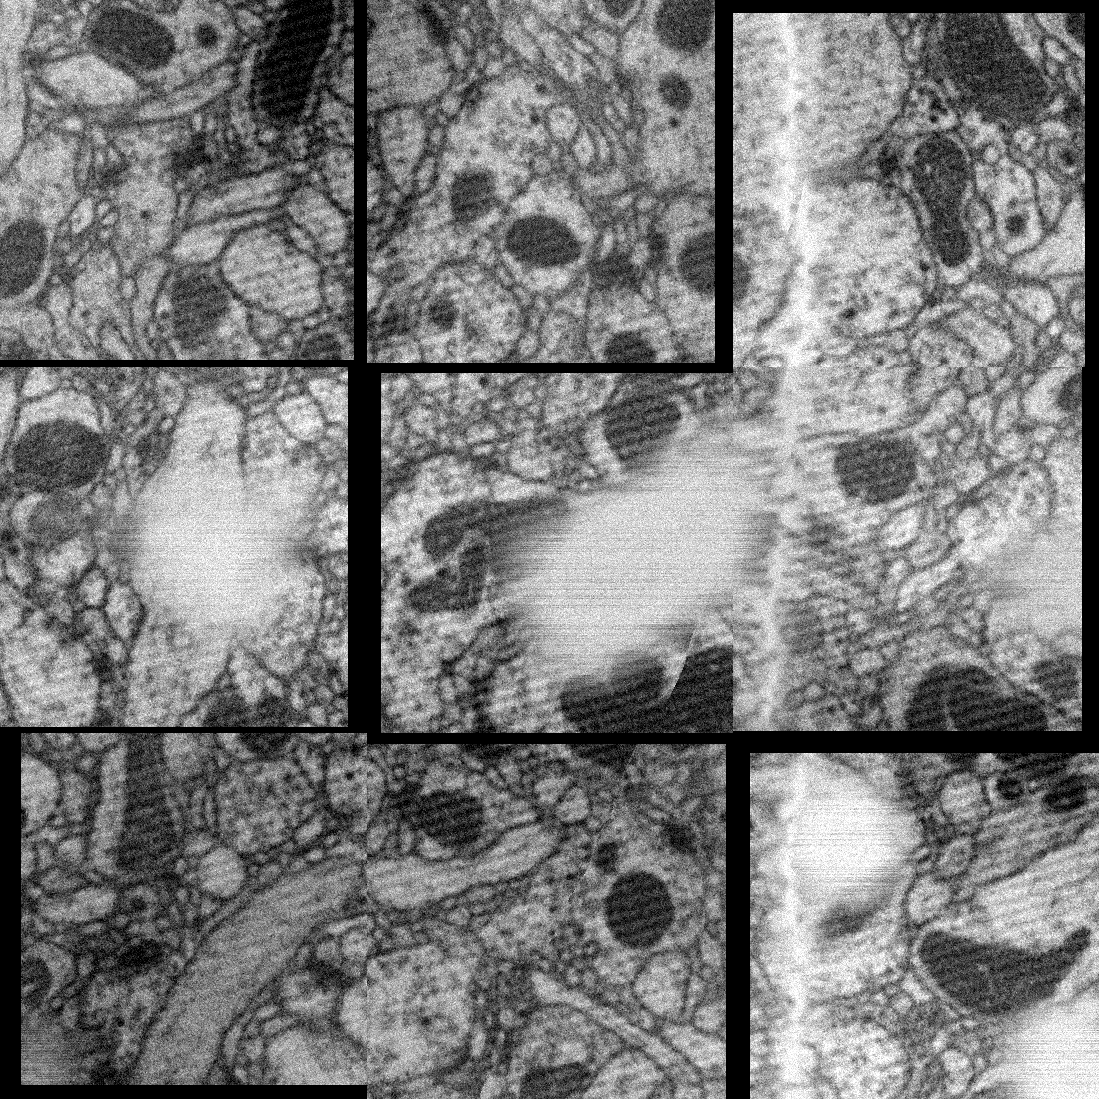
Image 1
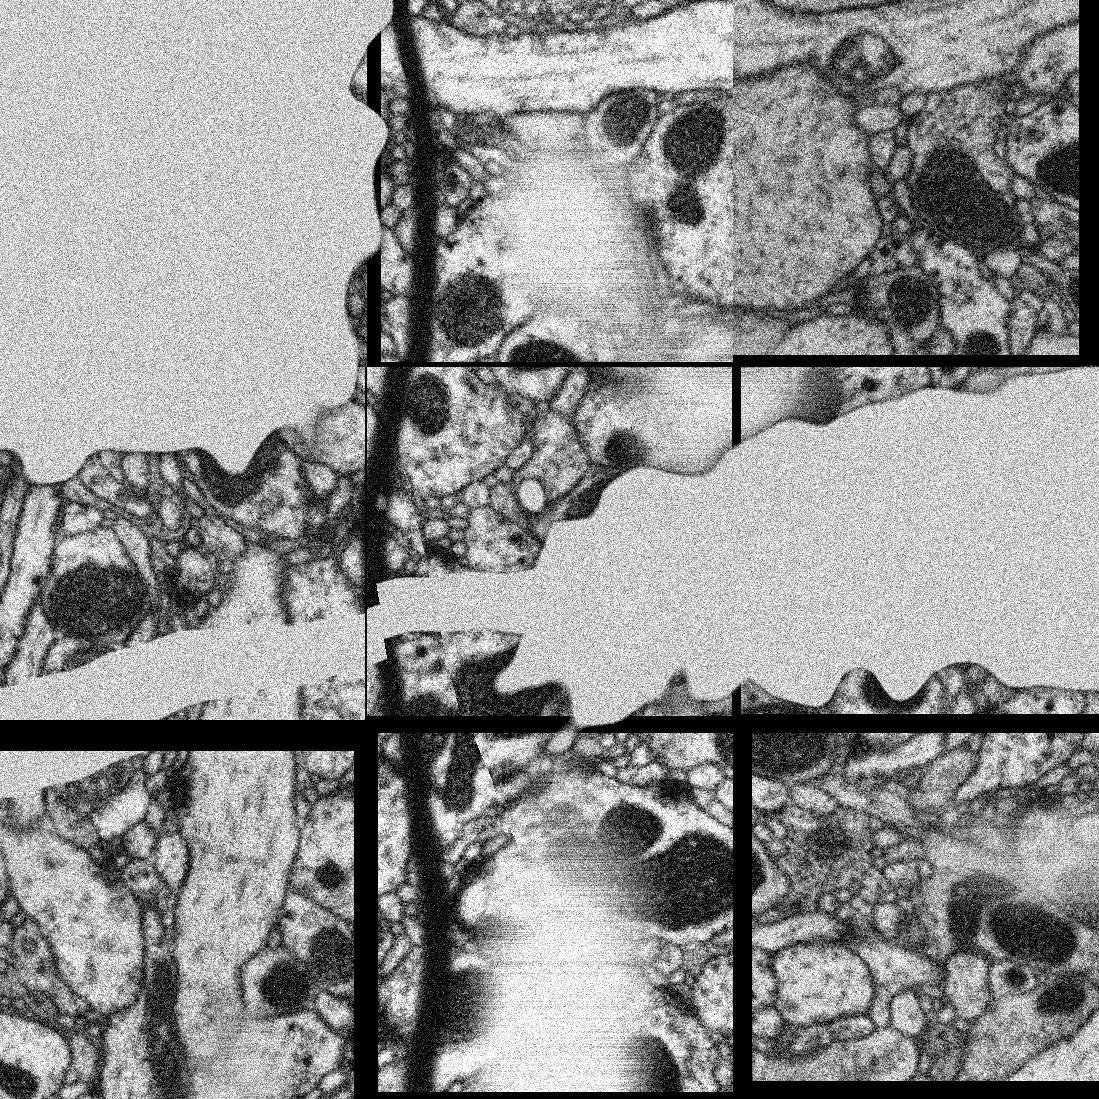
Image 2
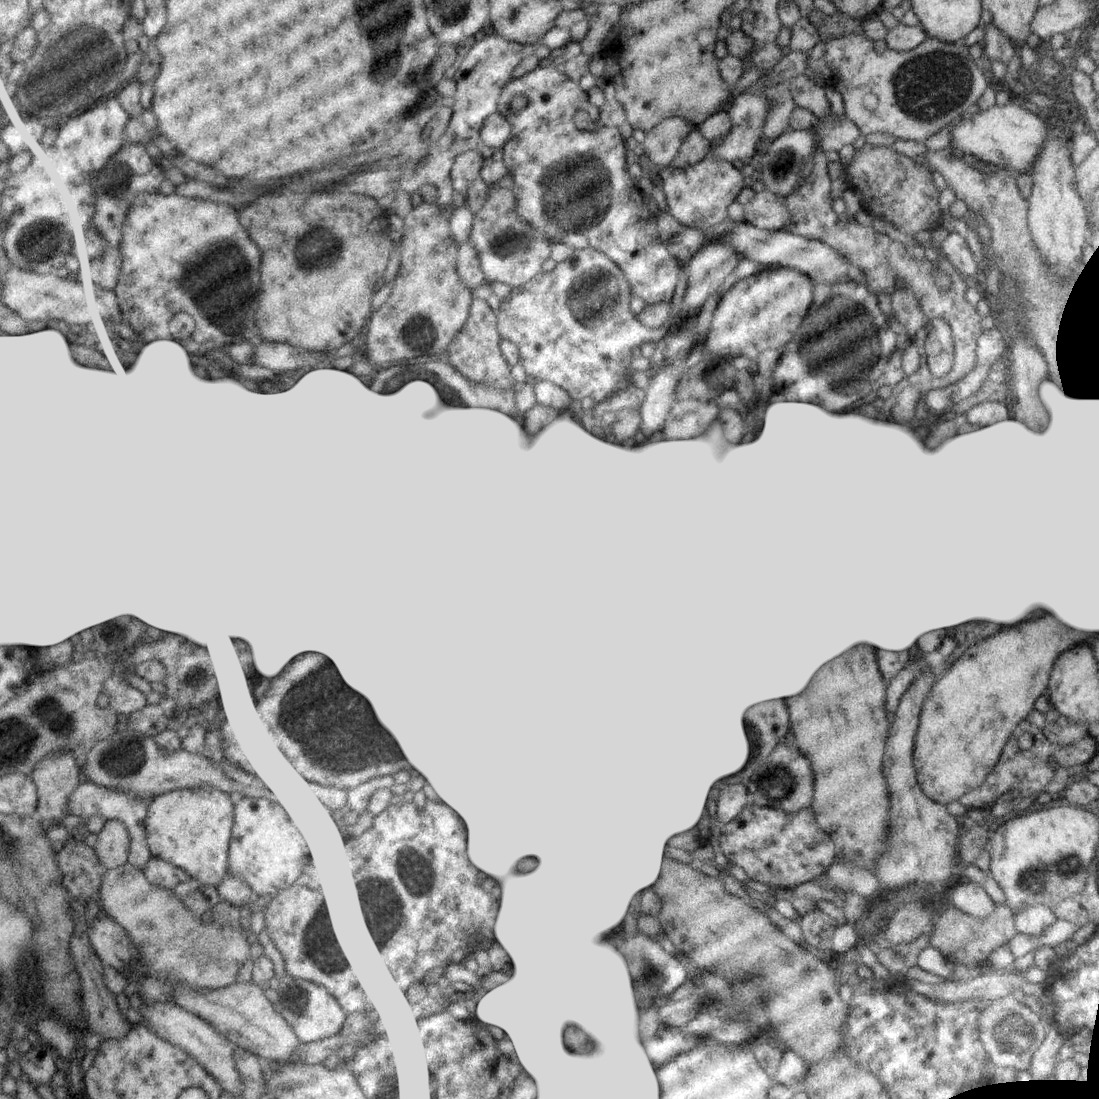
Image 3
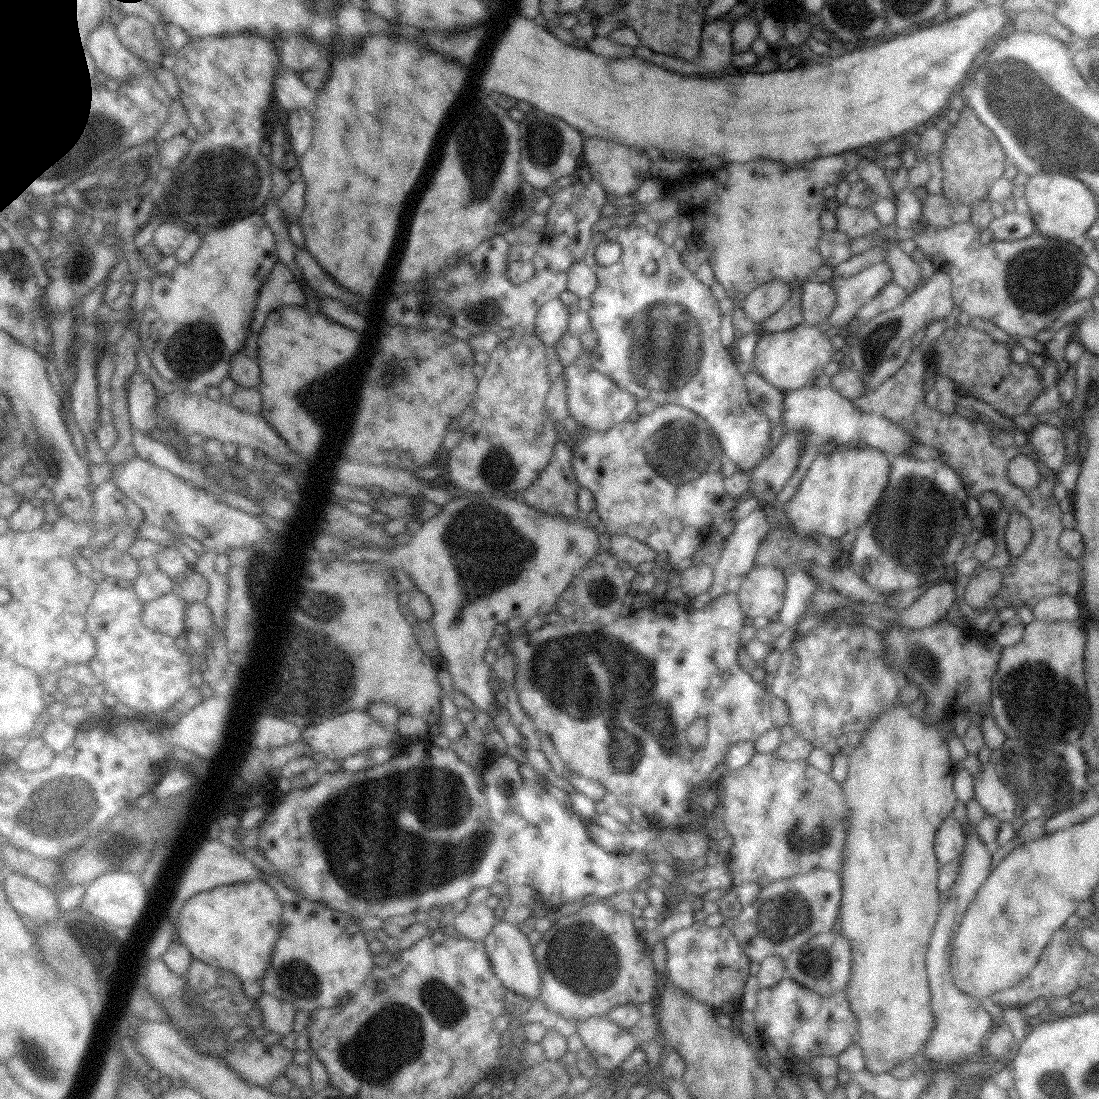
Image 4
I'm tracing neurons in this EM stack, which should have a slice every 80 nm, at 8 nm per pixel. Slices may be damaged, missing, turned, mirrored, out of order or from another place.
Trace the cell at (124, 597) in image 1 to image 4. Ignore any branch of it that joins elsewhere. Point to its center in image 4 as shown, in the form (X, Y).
(948, 836)

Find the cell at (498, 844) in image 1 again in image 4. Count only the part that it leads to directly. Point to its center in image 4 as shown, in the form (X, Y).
(609, 1045)

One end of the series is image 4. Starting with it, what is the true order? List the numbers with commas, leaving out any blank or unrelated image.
4, 3, 2, 1

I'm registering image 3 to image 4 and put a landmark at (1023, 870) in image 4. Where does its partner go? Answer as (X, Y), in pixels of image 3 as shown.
(973, 676)

